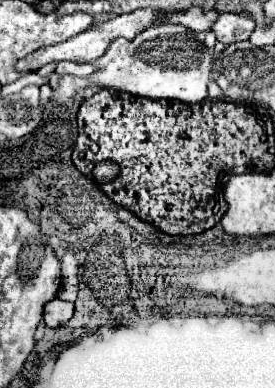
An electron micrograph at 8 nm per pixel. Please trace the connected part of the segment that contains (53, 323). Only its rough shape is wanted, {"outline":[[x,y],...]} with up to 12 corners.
{"outline":[[53,299],[45,305],[47,327],[65,325],[73,317],[73,303]]}

